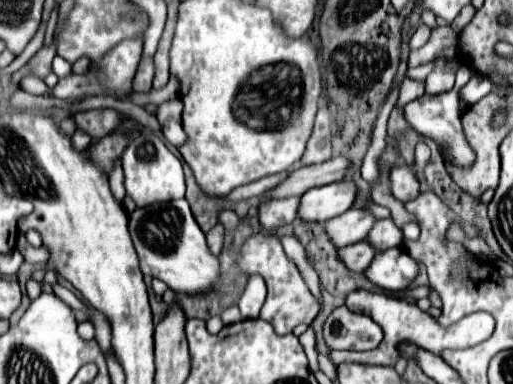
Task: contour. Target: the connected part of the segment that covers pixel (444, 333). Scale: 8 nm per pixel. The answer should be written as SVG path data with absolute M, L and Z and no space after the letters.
M355 291L351 295L347 295L347 301L345 305L351 309L351 311L357 311L357 313L363 313L363 315L369 315L371 319L375 319L377 325L381 325L385 337L381 341L381 345L373 351L331 351L329 353L329 359L331 363L337 367L341 363L363 363L363 365L387 365L387 367L395 367L397 359L399 359L399 351L397 351L397 345L401 341L411 341L415 345L421 345L425 347L427 351L433 351L433 353L441 353L443 349L467 349L471 345L477 345L481 341L485 341L493 329L495 329L495 321L489 313L473 313L473 315L467 315L465 319L449 325L449 327L443 327L435 321L435 317L431 317L429 313L421 311L415 303L407 303L405 299L395 299L395 297L389 297L385 293L369 293L369 291Z

